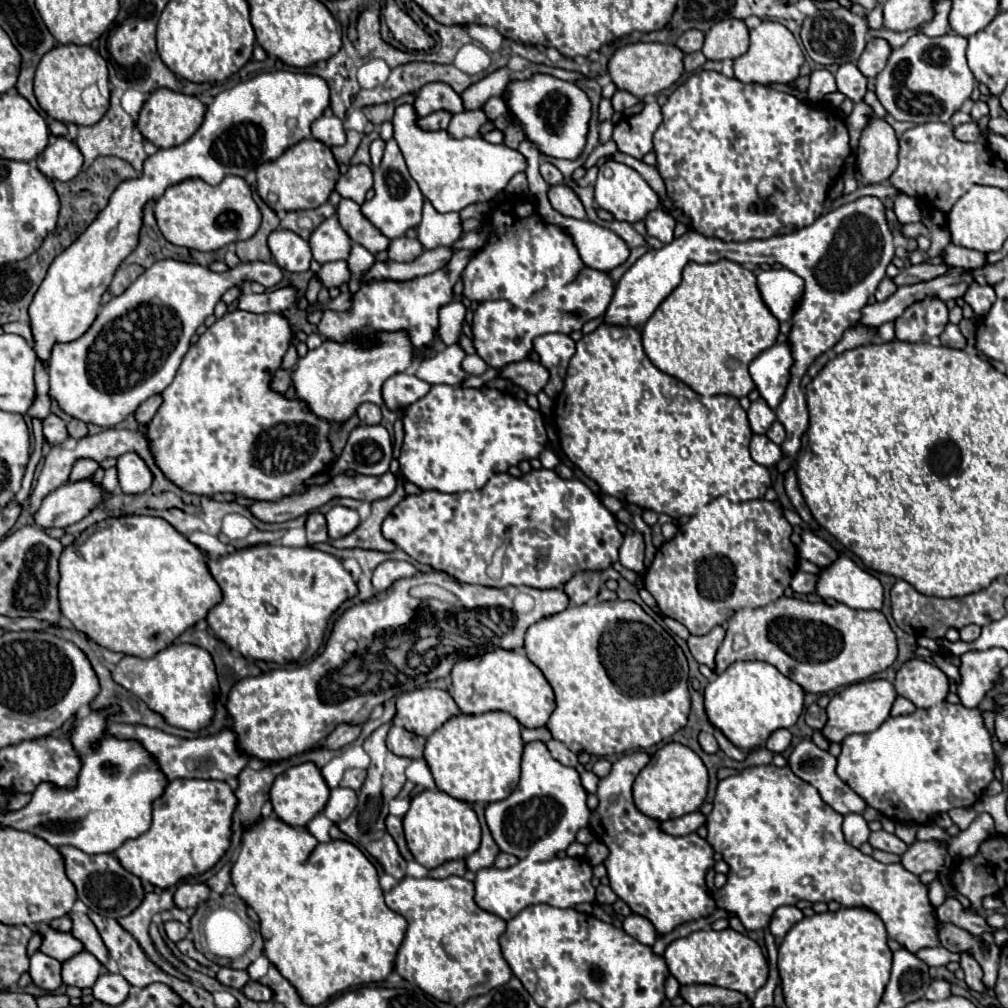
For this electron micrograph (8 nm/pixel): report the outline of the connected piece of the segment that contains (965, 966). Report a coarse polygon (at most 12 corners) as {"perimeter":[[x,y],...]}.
{"perimeter":[[962,953],[960,967],[968,987],[986,991],[980,985],[980,965],[970,953]]}

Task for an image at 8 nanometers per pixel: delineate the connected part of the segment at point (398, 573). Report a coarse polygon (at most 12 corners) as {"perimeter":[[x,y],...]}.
{"perimeter":[[384,561],[374,569],[372,585],[386,591],[392,583],[412,577],[408,561]]}

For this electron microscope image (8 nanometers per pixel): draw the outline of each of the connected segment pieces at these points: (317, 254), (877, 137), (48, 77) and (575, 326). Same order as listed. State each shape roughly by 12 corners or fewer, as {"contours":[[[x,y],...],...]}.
{"contours":[[[330,217],[308,245],[320,265],[348,259],[352,241]],[[880,117],[860,135],[856,179],[886,181],[896,169],[898,137]],[[56,45],[38,63],[34,95],[48,117],[94,125],[80,93],[108,87],[108,67],[84,45]],[[588,269],[532,301],[480,303],[474,347],[490,367],[528,357],[610,305],[614,281]]]}

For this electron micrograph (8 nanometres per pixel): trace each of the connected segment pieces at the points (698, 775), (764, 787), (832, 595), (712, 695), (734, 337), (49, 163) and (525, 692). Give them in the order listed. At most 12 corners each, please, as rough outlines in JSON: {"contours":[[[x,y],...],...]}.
{"contours":[[[668,743],[638,773],[638,811],[666,821],[698,811],[708,771]],[[790,767],[722,779],[716,893],[752,931],[800,899],[938,947],[928,885],[848,845]],[[844,555],[816,593],[852,609],[882,609],[880,581]],[[764,661],[704,689],[708,721],[738,749],[792,727],[804,689]],[[688,263],[644,353],[700,395],[754,389],[778,337],[756,275]],[[64,137],[36,161],[42,175],[74,179],[82,167],[80,149]],[[520,651],[454,665],[466,715],[506,711],[544,727],[556,709],[546,677]]]}

